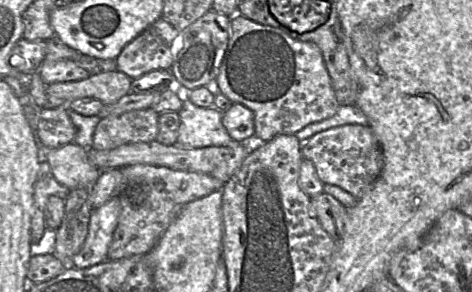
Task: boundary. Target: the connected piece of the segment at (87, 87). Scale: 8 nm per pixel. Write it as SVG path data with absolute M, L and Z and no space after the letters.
M120 71L90 75L80 81L57 82L46 85L46 94L66 102L81 98L95 98L104 105L116 103L131 92L131 80Z

